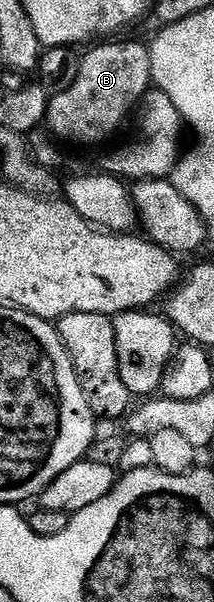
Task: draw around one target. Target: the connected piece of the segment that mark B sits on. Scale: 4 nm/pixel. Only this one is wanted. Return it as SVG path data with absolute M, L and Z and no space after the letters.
M113 40L108 44L97 44L92 47L93 50L87 53L81 59L81 67L79 68L79 76L75 76L75 84L71 84L71 88L67 88L67 92L62 94L54 94L49 99L49 112L47 115L47 127L57 138L62 138L65 142L70 142L73 146L97 146L100 142L105 142L125 121L129 118L129 113L136 111L142 105L143 99L149 93L153 86L153 73L151 72L151 56L149 55L149 46L141 42L117 42L121 40Z

